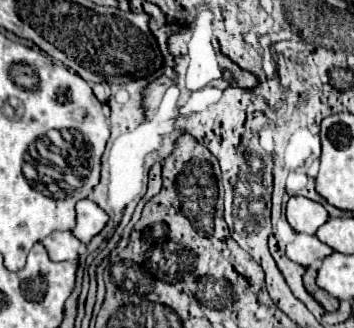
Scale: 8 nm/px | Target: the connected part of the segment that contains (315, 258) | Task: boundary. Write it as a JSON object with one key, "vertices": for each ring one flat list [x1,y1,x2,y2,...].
{"vertices":[[297,234,297,238,287,244,287,256,301,266,317,266,331,252,333,250,325,242,309,234]]}

